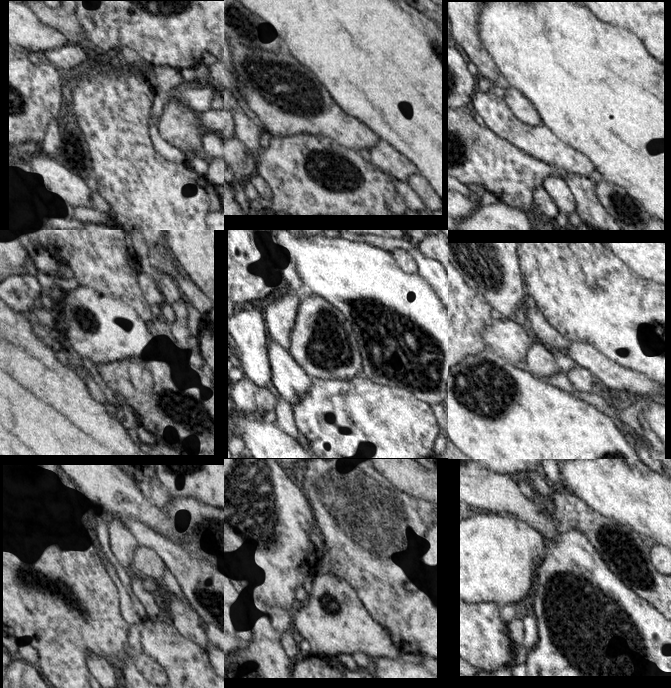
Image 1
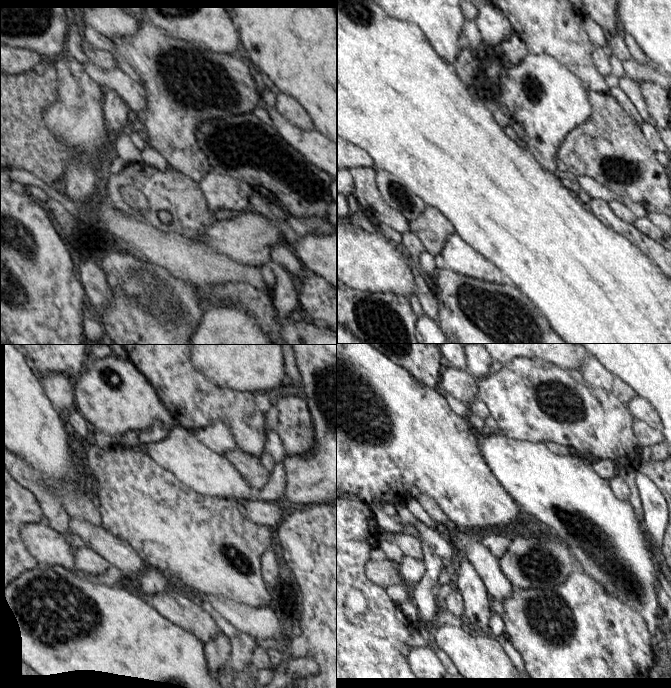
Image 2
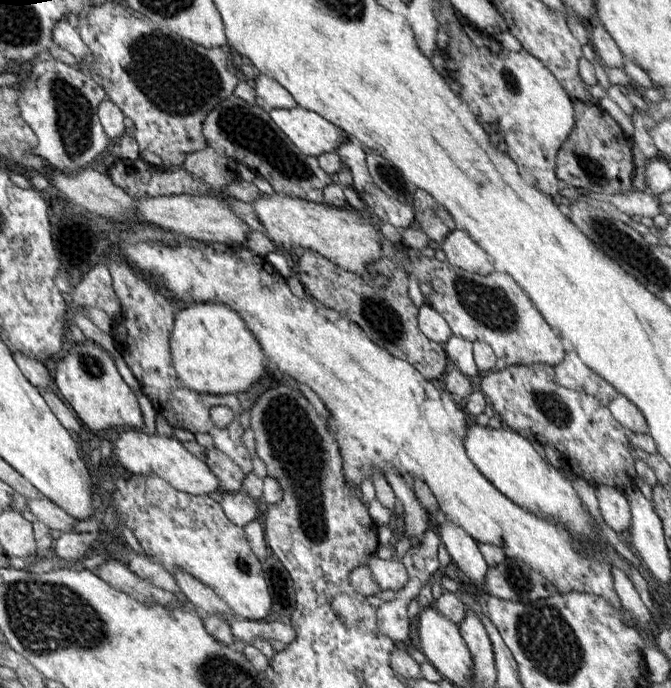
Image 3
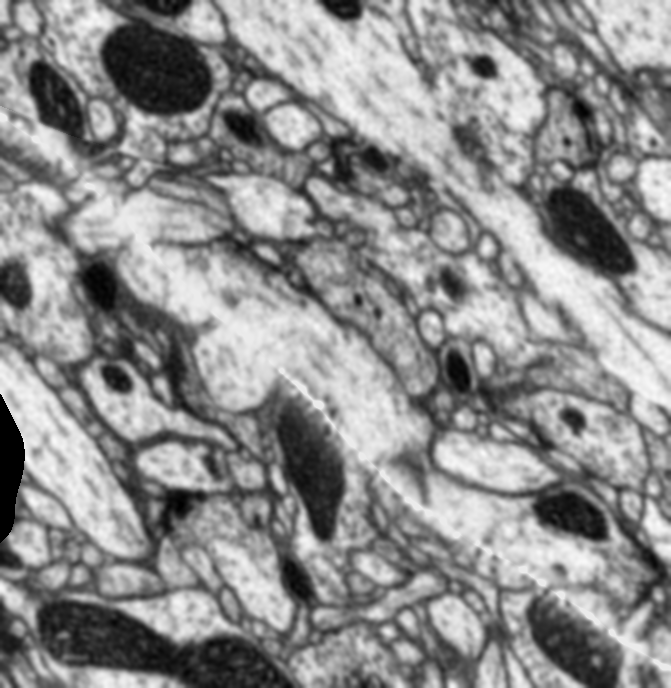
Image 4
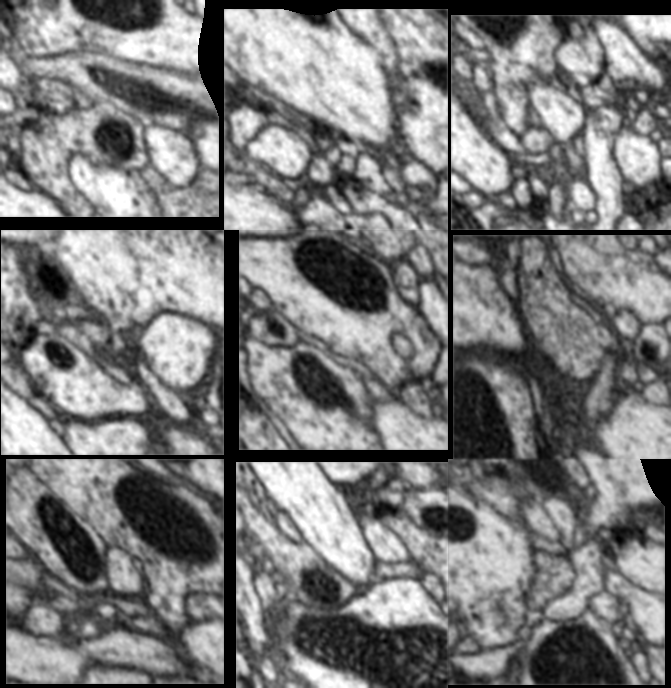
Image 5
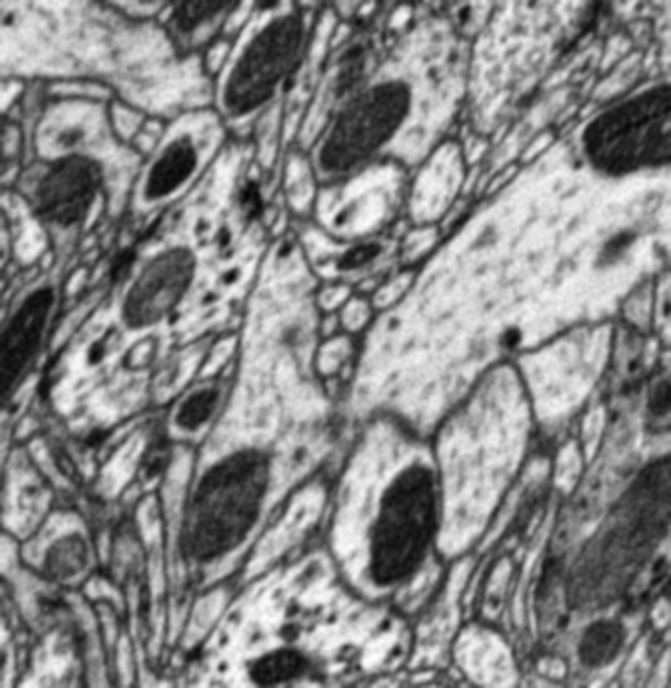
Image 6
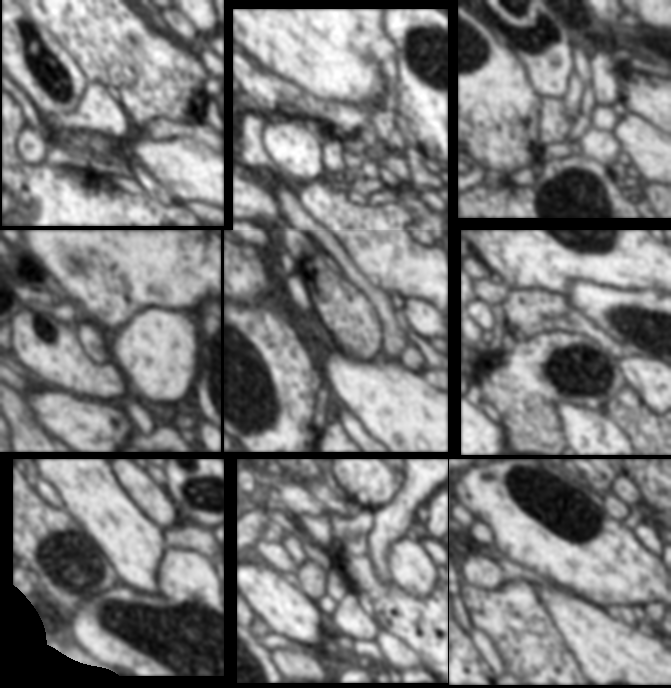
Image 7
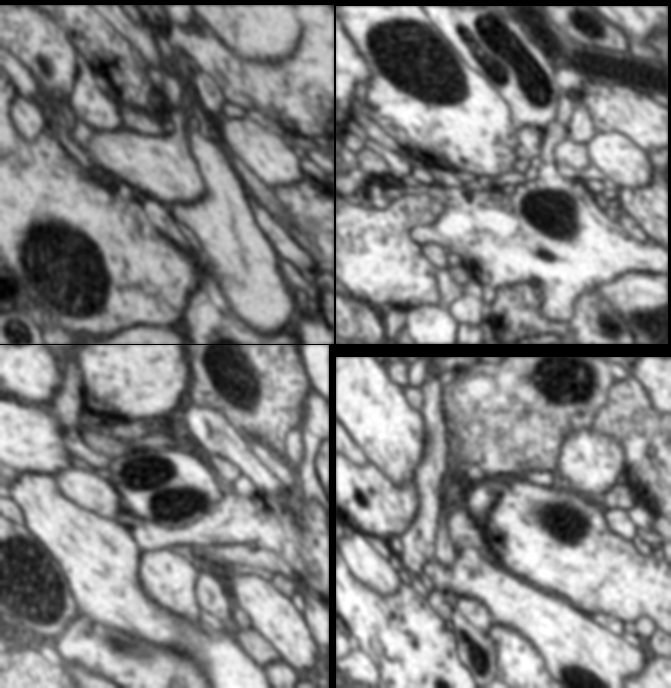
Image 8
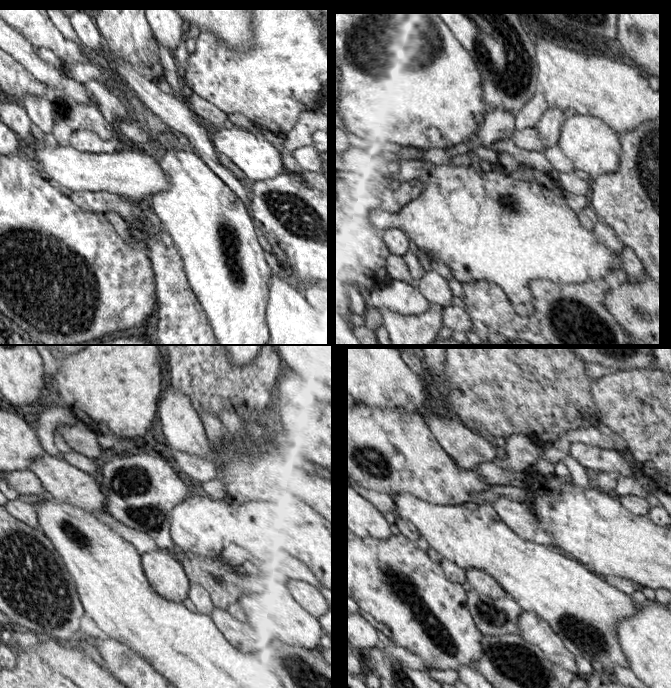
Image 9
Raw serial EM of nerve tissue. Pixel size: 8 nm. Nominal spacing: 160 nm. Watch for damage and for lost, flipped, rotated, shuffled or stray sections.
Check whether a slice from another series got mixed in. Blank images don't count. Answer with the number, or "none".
6

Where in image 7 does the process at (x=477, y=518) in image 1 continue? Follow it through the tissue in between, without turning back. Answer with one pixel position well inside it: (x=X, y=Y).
(x=159, y=352)

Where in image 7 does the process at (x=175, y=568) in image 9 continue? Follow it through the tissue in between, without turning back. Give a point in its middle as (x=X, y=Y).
(x=184, y=645)

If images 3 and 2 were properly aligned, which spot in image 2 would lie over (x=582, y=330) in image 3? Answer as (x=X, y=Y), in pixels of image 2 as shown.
(x=589, y=325)

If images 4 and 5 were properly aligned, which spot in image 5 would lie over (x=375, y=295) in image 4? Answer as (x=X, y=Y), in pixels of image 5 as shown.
(x=572, y=301)

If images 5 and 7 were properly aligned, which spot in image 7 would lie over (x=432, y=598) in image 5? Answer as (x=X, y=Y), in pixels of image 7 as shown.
(x=213, y=580)

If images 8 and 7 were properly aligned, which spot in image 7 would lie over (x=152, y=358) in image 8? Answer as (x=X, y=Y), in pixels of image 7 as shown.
(x=154, y=344)

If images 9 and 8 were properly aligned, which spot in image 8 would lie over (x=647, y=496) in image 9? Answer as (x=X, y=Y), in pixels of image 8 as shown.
(x=629, y=512)

